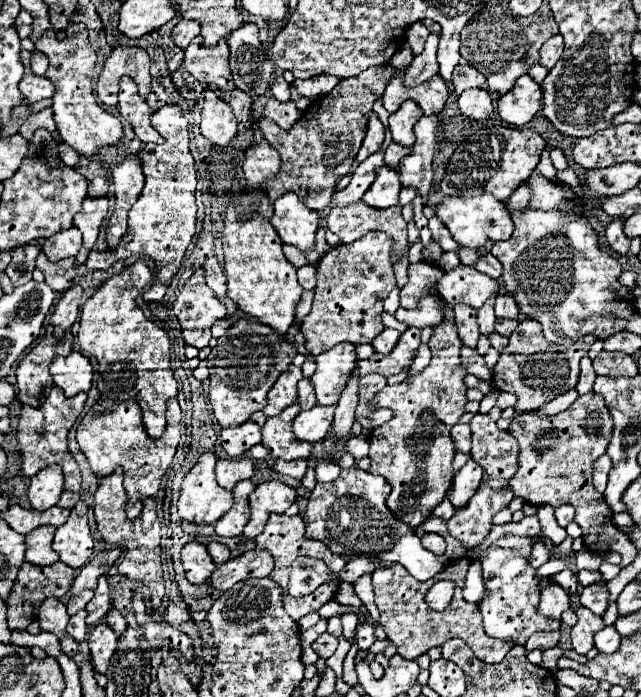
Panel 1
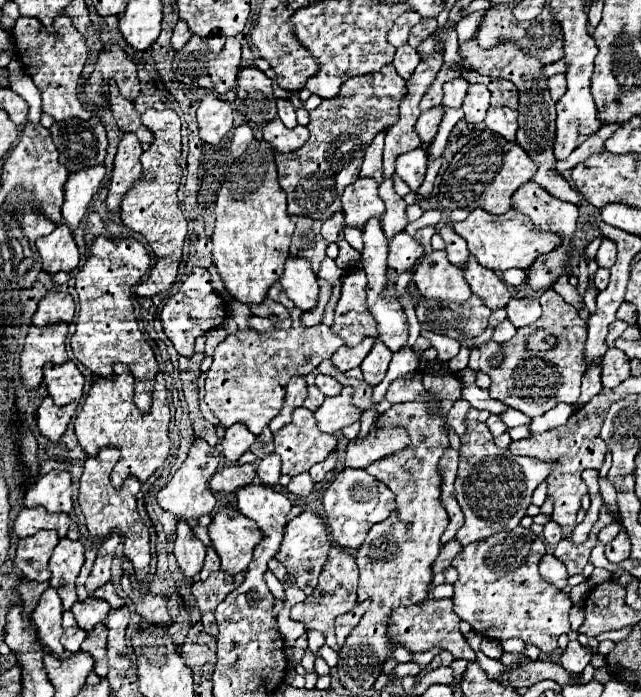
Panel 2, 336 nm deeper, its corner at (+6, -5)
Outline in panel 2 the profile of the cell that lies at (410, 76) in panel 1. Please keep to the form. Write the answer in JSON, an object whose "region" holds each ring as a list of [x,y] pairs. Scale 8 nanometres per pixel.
{"region":[[[384,132],[376,136],[376,140],[368,146],[364,164],[360,170],[360,178],[374,178],[378,184],[382,184],[382,146],[384,146]]]}

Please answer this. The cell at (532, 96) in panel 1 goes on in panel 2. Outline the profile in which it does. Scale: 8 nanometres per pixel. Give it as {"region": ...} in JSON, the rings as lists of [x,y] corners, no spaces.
{"region":[[[490,108],[486,114],[486,128],[490,128],[492,132],[500,134],[502,138],[506,138],[508,142],[512,142],[516,138],[516,130],[518,130],[518,110],[510,110],[510,108]]]}

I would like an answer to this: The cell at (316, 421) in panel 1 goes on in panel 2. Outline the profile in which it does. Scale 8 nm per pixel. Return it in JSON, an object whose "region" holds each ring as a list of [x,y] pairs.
{"region":[[[348,386],[338,396],[326,398],[324,404],[314,412],[320,430],[326,434],[334,434],[344,426],[354,424],[360,420],[360,414],[362,410],[352,404],[352,388]]]}

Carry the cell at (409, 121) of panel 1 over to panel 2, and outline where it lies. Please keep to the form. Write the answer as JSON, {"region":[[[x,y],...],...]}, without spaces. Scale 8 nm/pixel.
{"region":[[[416,148],[412,152],[406,152],[396,160],[396,174],[410,186],[414,194],[418,194],[424,174],[426,174],[426,152],[424,148]]]}

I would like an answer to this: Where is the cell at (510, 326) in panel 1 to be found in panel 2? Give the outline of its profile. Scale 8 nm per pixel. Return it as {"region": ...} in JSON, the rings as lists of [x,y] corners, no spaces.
{"region":[[[520,298],[520,300],[510,300],[506,304],[506,310],[508,310],[508,320],[520,328],[520,326],[530,326],[534,324],[540,314],[542,314],[542,308],[540,308],[540,302],[536,298]]]}

